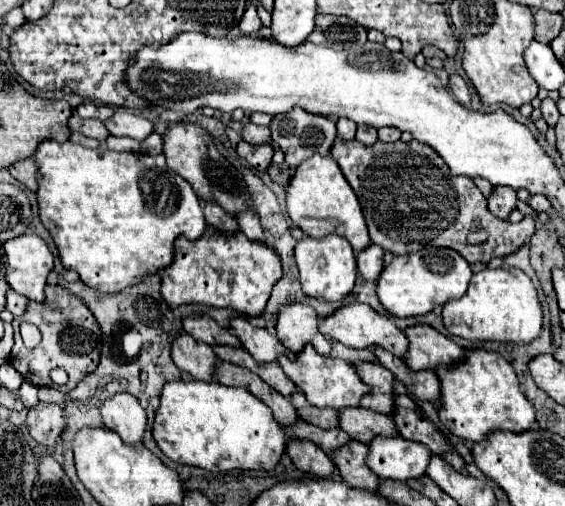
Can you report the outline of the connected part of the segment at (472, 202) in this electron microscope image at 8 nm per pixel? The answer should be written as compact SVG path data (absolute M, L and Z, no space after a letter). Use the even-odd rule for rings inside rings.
M337 137L331 147L331 157L341 167L345 179L349 181L349 185L353 187L361 203L371 241L379 245L383 251L391 251L393 255L407 255L407 253L421 251L425 245L435 245L435 247L449 247L459 251L469 263L477 263L477 261L489 263L493 257L505 257L517 251L527 241L527 237L535 233L533 217L525 217L521 223L509 223L493 217L491 211L487 209L487 199L481 195L477 185L467 177L453 177L445 161L431 147L415 139L409 143L377 141L373 149L369 149L363 147L359 141L343 141ZM475 219L477 219L477 229L483 229L487 233L487 241L479 245L471 245L467 241L467 235L475 229Z

